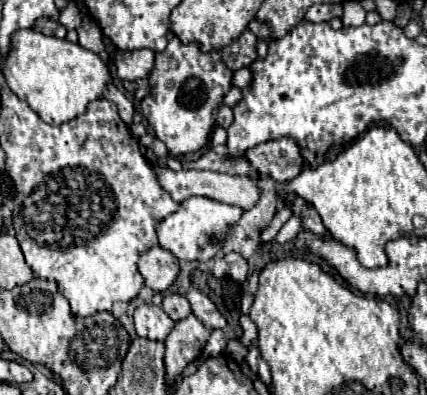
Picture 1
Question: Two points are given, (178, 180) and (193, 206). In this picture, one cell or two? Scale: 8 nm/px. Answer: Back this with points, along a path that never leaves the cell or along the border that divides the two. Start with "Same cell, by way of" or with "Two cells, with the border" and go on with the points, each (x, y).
Two cells, with the border (179, 204), (188, 199), (188, 197), (202, 196), (215, 199), (220, 201), (220, 203), (240, 206), (245, 210)

